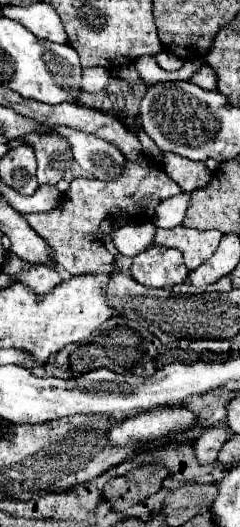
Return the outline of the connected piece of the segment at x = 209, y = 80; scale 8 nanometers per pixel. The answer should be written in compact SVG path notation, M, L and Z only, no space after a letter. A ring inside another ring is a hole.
M207 66L199 74L195 74L195 78L191 78L191 82L195 82L197 86L201 86L203 90L215 90L217 88L217 76Z

